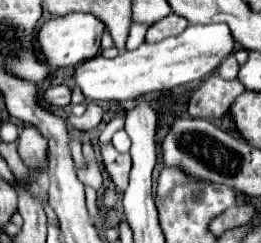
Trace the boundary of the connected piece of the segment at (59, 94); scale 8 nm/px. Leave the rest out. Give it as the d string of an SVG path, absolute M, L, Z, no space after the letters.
M49 86L45 90L45 104L63 108L63 106L71 104L71 94L73 94L73 90L69 86Z

